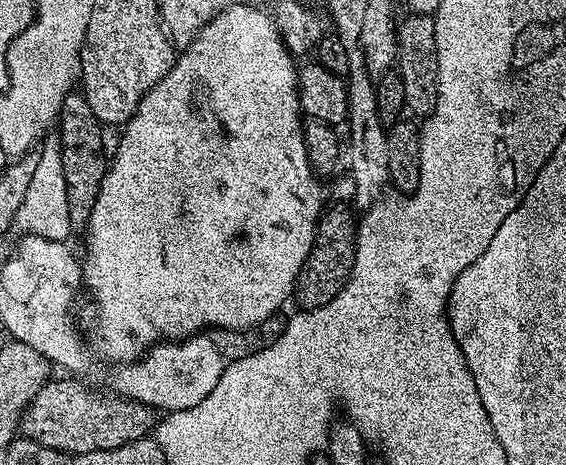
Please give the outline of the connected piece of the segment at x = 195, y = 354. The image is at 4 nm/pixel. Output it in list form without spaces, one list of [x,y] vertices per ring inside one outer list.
[[[201,333],[193,338],[160,342],[150,347],[138,361],[119,365],[110,382],[114,385],[115,395],[142,402],[155,411],[187,410],[200,404],[200,400],[204,400],[204,396],[208,396],[208,392],[220,384],[226,364],[213,337]]]

